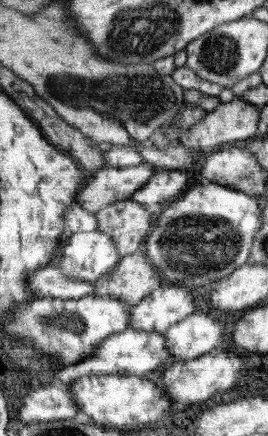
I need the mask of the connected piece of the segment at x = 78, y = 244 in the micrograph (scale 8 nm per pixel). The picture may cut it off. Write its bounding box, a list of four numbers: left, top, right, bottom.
[56,230,120,283]

